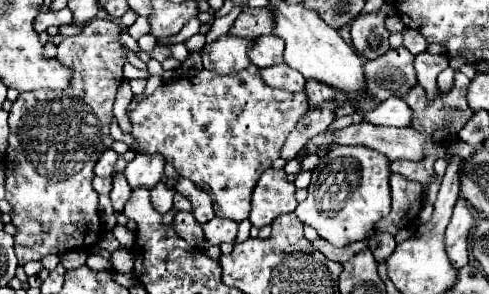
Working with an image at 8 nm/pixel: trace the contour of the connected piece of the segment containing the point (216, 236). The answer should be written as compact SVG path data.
M215 216L215 218L209 220L207 224L203 224L205 238L207 238L211 244L235 242L235 238L237 238L237 228L239 228L239 224L235 224L235 220L227 220L227 218L219 218L219 216Z

